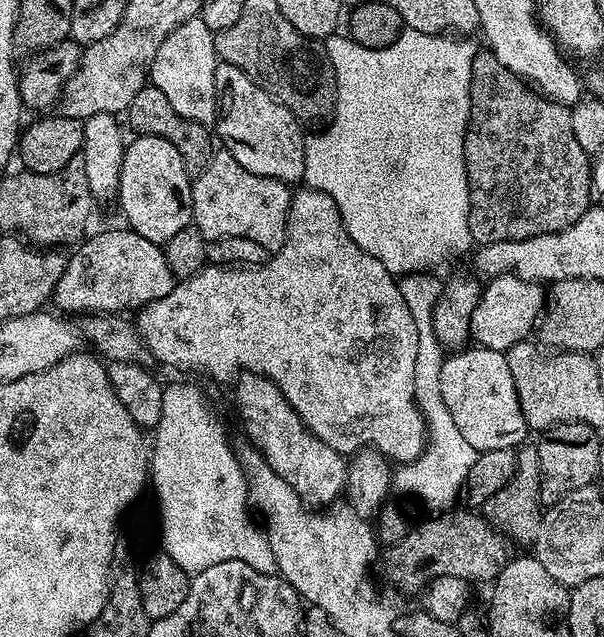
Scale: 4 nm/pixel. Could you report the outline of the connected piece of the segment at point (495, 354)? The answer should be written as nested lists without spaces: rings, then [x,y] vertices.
[[[479,346],[453,351],[441,366],[441,394],[455,425],[478,453],[515,449],[525,443],[524,435],[529,435],[530,429],[520,408],[514,374],[510,374],[505,353]]]

